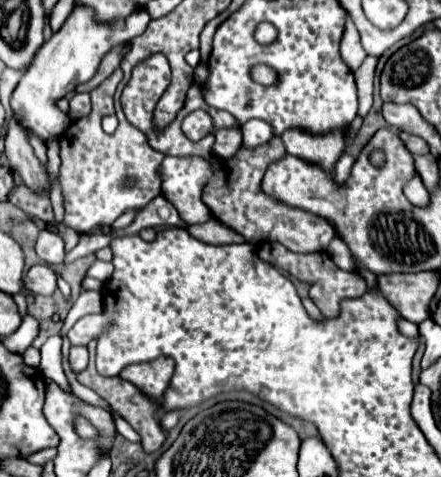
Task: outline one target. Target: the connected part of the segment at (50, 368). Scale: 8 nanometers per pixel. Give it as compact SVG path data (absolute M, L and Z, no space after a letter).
M53 335L45 341L45 345L41 347L41 373L55 381L65 393L73 393L71 391L71 385L63 373L63 367L61 367L61 346L62 346L61 335Z

